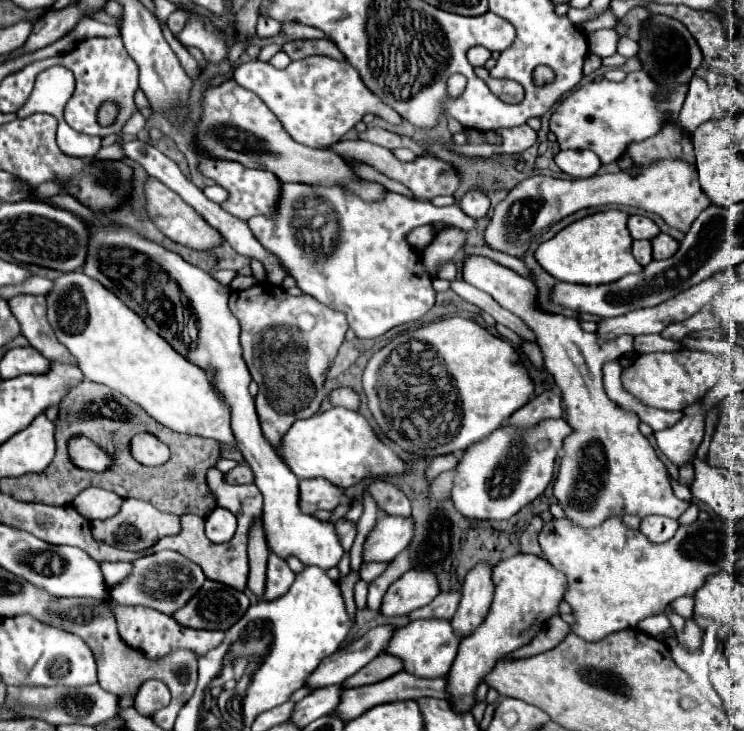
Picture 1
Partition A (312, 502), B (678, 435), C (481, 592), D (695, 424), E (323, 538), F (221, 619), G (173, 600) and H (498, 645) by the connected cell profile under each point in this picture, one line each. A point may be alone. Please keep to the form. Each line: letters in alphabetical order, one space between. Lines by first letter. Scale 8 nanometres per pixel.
A
B D
C
E
F
G
H

